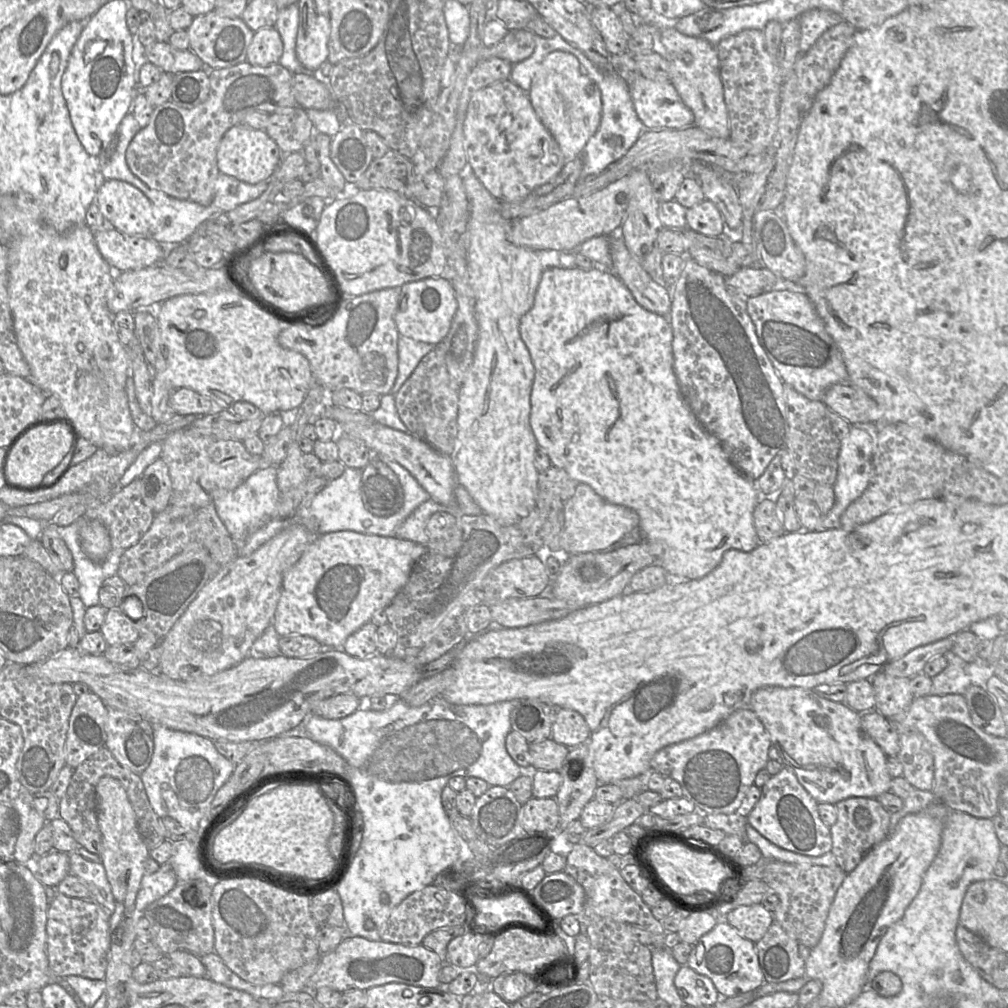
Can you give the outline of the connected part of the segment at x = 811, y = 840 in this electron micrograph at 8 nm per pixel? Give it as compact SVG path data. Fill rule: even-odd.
M786 767L764 784L759 801L746 818L749 825L780 848L811 857L831 852L830 828L820 819L818 803L799 783L796 775Z

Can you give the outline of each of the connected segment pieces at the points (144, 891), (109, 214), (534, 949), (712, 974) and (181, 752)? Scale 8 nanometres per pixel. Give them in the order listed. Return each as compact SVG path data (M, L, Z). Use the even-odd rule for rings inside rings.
M170 861L160 865L155 873L145 873L135 901L137 920L140 916L143 916L143 912L149 904L170 892L177 884L177 881L178 879Z
M117 179L102 180L95 203L106 221L118 231L149 237L152 204L135 186Z
M560 927L557 935L552 937L539 936L519 928L511 929L495 938L489 954L475 964L474 970L480 977L487 980L506 972L522 972L526 975L534 973L542 965L563 955L566 952L574 953L574 939L566 935Z
M718 920L715 927L704 934L695 944L686 965L697 973L707 976L722 998L729 998L756 991L764 982L755 944L742 937L725 920Z
M161 725L154 726L153 736L152 759L149 766L140 775L151 807L159 818L171 817L184 828L197 831L200 820L207 813L218 790L233 773L235 764L221 755L214 746L214 742L206 737Z

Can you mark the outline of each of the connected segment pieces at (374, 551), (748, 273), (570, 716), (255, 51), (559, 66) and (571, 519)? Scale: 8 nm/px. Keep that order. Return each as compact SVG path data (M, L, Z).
M338 531L316 536L305 549L299 560L283 576L280 598L274 614L273 626L280 637L293 635L309 636L317 640L324 649L343 648L346 639L368 623L376 611L384 610L395 596L407 584L412 569L418 559L427 551L425 545L398 537L384 537L370 534L361 534L354 531Z
M741 267L735 274L725 277L726 286L738 295L749 298L774 290L777 276L766 267Z
M558 708L552 726L552 740L572 748L587 743L589 736L589 727L579 712L567 708Z
M275 27L254 32L247 50L246 62L253 66L266 67L277 64L283 53L283 42Z
M554 51L536 71L528 97L541 123L556 140L563 156L571 161L581 156L588 140L599 128L602 115L601 91L576 56Z
M578 482L574 495L564 503L560 545L568 554L605 551L639 530L639 524L639 516L633 509L611 503L597 494L588 484Z

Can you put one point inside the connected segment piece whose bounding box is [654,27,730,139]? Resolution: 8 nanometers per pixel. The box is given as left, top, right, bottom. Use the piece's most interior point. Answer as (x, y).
(694, 64)

